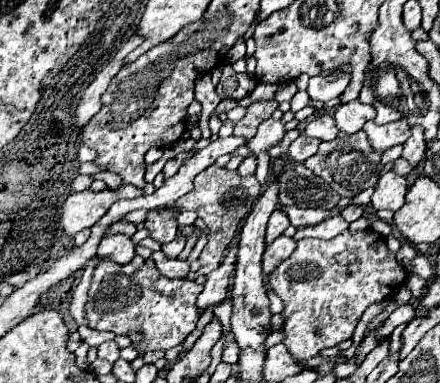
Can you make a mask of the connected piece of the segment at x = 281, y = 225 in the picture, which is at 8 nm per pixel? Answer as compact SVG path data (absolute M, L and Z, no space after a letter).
M274 210L274 214L270 216L270 222L268 222L268 228L266 228L266 242L272 244L278 236L284 234L284 230L288 226L290 226L290 222L288 222L286 214L280 212L280 210Z

